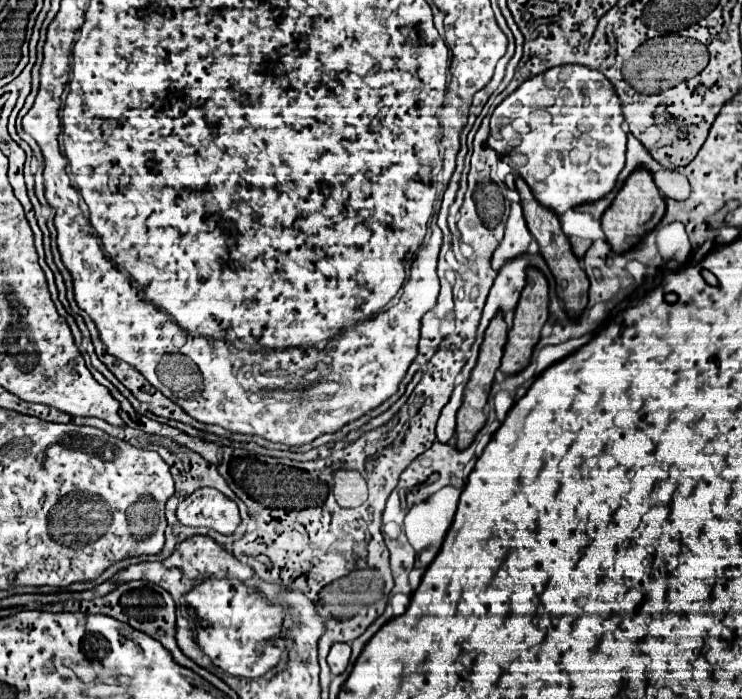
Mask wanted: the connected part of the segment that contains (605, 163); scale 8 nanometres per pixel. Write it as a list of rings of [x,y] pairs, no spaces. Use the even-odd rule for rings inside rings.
[[[564,65],[564,67],[554,67],[550,71],[544,73],[544,77],[536,77],[532,79],[532,89],[534,91],[514,91],[512,95],[508,95],[492,113],[492,119],[490,119],[490,137],[488,137],[488,143],[492,149],[496,149],[496,153],[500,155],[502,161],[510,163],[510,167],[514,167],[514,171],[528,183],[528,187],[532,189],[534,197],[550,207],[552,211],[556,211],[558,215],[564,213],[566,209],[572,209],[576,205],[582,205],[582,203],[588,203],[588,201],[596,201],[600,197],[604,197],[606,193],[610,193],[614,189],[614,183],[618,179],[618,173],[622,171],[624,167],[624,151],[626,151],[626,133],[622,131],[622,109],[620,109],[620,101],[618,101],[618,95],[614,93],[614,87],[612,83],[598,71],[592,71],[588,67],[580,67],[580,65]]]

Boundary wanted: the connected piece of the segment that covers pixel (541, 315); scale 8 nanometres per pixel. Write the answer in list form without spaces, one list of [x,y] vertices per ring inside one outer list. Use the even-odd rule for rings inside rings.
[[[528,267],[526,271],[526,287],[522,289],[520,301],[516,305],[514,311],[514,325],[508,331],[508,341],[504,347],[504,355],[502,355],[502,373],[504,375],[512,375],[516,371],[522,371],[528,363],[530,363],[530,355],[534,345],[540,339],[540,329],[542,325],[548,321],[548,287],[546,287],[546,277],[542,275],[542,271],[538,271],[536,267]]]

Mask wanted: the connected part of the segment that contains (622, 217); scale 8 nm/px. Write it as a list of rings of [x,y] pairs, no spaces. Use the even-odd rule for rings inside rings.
[[[644,167],[634,169],[632,175],[618,189],[618,195],[614,197],[612,205],[602,215],[602,231],[606,235],[606,241],[614,247],[614,251],[628,251],[630,247],[642,241],[644,233],[648,233],[658,225],[658,221],[664,215],[664,209],[666,209],[664,197],[660,197],[660,191],[654,185],[652,173]]]

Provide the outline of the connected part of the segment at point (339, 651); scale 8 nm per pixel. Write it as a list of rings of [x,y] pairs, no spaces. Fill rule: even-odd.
[[[334,643],[330,653],[328,653],[328,665],[330,665],[332,673],[334,675],[344,673],[344,669],[348,667],[348,661],[350,661],[350,645]]]

